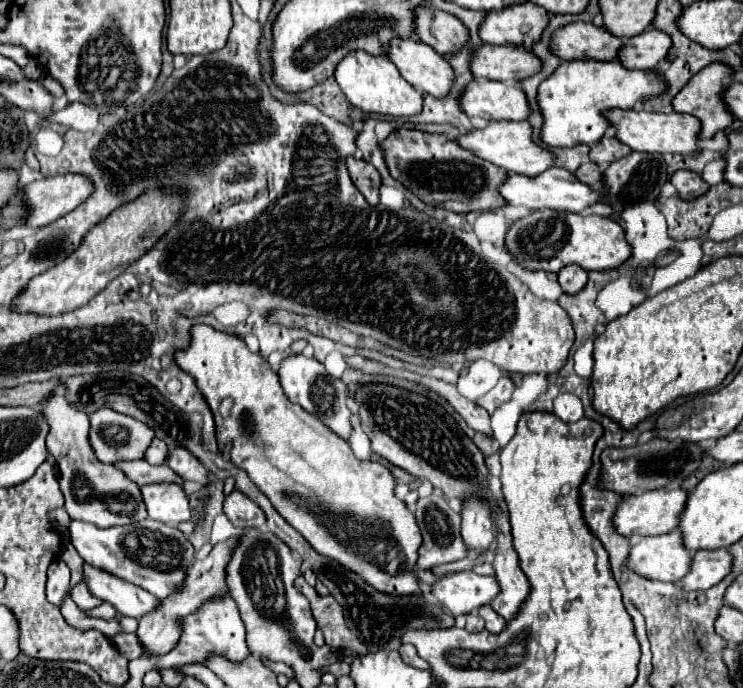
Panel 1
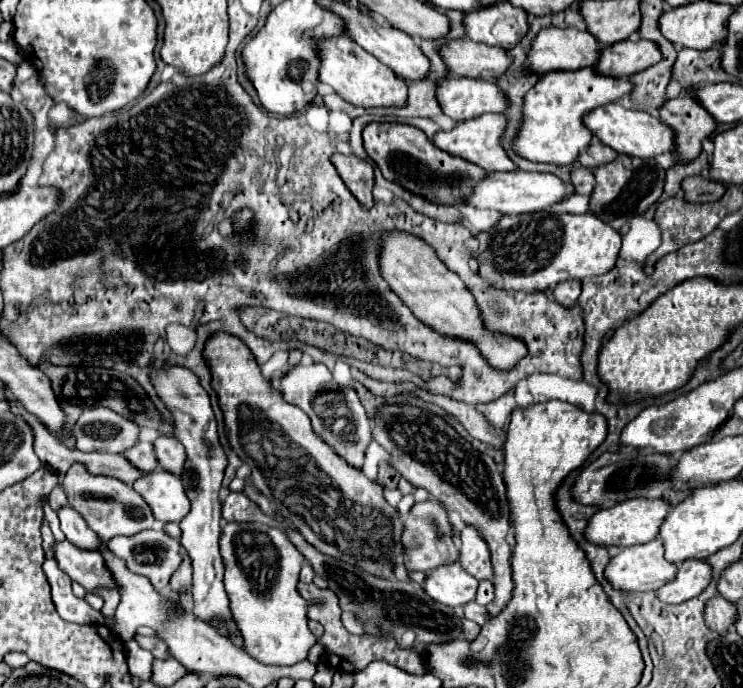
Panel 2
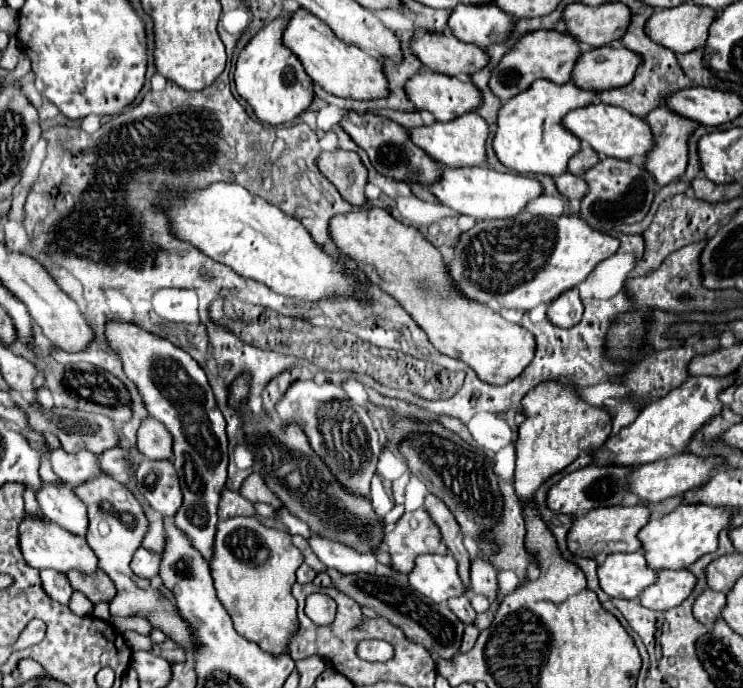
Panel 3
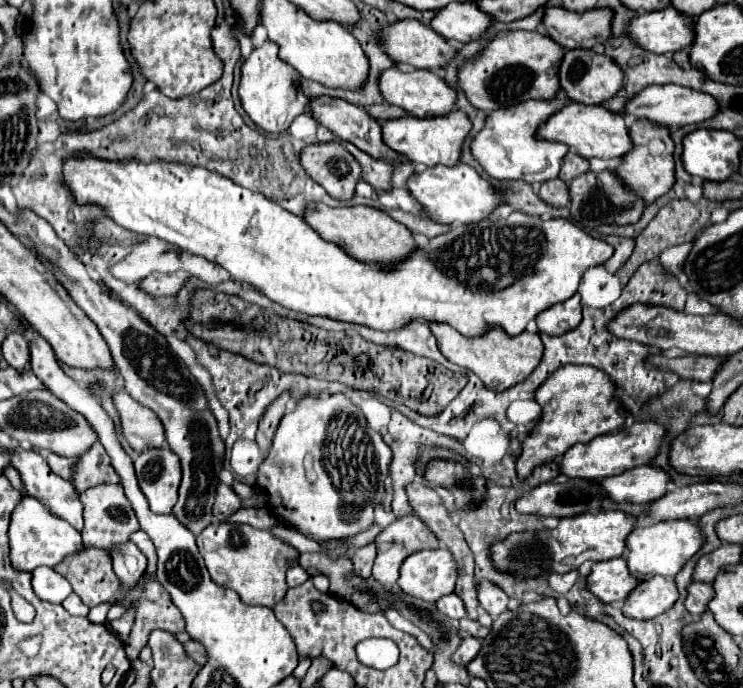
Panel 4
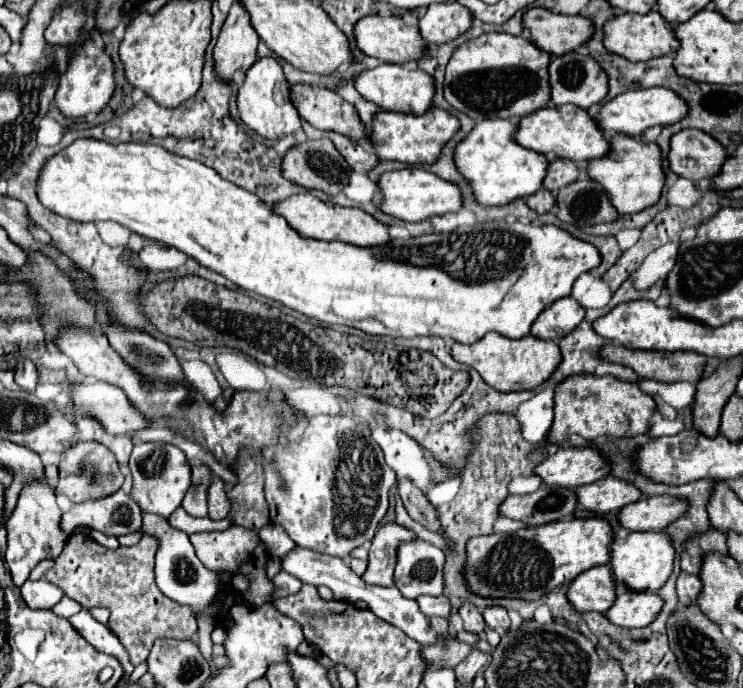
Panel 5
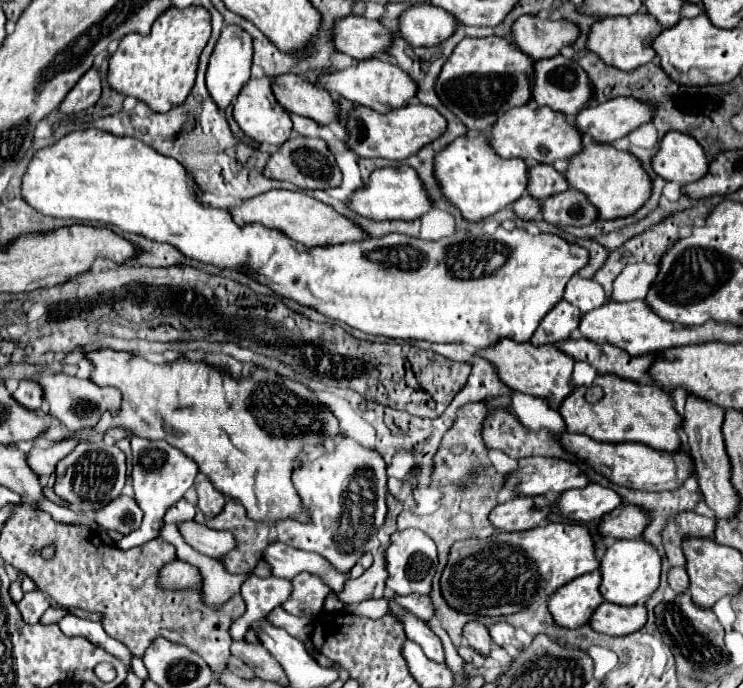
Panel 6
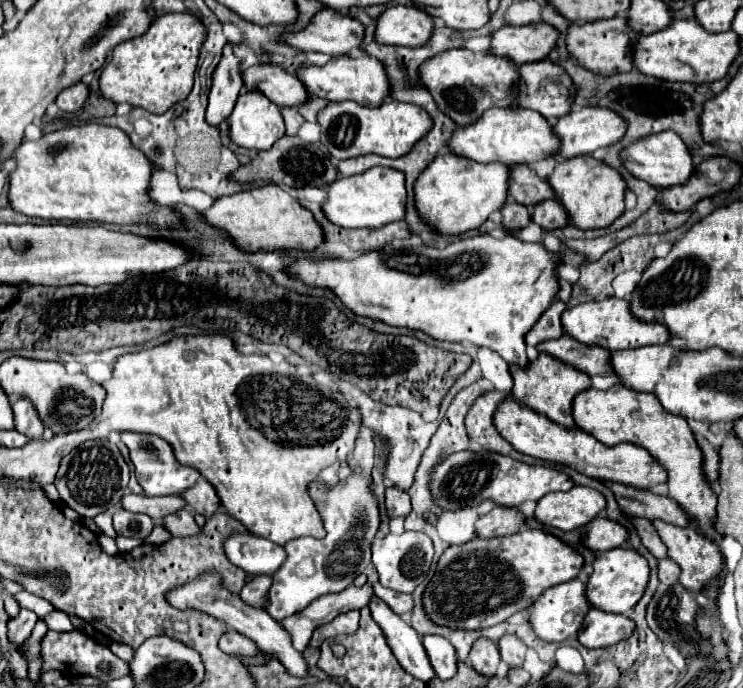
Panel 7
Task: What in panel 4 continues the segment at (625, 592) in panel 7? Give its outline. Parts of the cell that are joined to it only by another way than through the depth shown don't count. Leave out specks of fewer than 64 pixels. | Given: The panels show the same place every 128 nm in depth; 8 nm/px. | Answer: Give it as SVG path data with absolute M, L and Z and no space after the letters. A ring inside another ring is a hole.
M668 520L644 528L638 526L626 538L624 560L632 576L640 580L652 576L676 576L680 568L686 564L686 560L692 558L702 544L704 544L704 536L694 520Z

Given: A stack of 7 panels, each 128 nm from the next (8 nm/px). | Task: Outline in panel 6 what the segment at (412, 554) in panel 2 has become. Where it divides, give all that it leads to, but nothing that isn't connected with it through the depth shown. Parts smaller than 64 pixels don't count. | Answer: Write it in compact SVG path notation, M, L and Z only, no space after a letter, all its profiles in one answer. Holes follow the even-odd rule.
M380 546L380 550L376 550L374 554L374 564L356 580L350 580L344 584L344 588L336 594L338 602L342 602L344 606L354 604L354 602L362 602L368 598L382 598L384 596L384 582L386 582L386 566L384 566L384 550L386 546Z

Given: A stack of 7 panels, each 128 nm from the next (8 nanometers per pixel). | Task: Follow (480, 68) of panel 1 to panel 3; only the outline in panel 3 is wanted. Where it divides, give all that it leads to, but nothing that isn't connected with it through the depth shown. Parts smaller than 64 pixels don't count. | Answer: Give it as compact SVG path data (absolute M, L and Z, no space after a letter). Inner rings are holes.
M440 32L414 34L410 40L410 50L428 70L448 76L470 76L484 68L488 62L488 56L482 48L464 44L454 36Z

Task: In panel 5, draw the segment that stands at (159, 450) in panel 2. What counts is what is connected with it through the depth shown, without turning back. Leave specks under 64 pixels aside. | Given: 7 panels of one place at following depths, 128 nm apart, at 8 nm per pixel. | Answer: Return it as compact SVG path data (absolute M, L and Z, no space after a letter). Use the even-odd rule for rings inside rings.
M84 380L80 384L72 384L68 386L68 396L72 400L72 406L76 410L76 414L80 418L86 418L86 416L92 416L96 418L106 432L110 434L128 434L132 430L142 430L142 428L148 428L148 420L146 416L136 410L130 400L124 396L124 392L116 386L110 386L106 382L92 382L92 380Z

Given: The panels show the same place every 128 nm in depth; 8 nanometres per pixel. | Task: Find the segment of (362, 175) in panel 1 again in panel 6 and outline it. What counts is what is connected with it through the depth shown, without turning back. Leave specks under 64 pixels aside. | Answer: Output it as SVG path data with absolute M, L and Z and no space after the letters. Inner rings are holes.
M298 136L294 140L286 140L284 146L280 146L276 152L270 154L268 164L264 166L264 176L272 180L286 180L302 190L324 190L340 186L342 172L334 162L334 154L328 150L326 142L320 138L306 138Z

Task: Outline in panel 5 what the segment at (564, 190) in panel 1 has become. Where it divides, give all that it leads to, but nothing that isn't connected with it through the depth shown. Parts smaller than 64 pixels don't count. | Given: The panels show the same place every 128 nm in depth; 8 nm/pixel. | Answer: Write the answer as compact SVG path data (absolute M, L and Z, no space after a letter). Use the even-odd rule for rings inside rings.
M402 168L402 170L384 172L378 178L378 188L382 194L382 200L378 204L380 212L404 222L422 222L422 220L430 220L432 216L442 216L446 212L456 212L462 208L458 186L444 182L436 174L426 172L422 168Z

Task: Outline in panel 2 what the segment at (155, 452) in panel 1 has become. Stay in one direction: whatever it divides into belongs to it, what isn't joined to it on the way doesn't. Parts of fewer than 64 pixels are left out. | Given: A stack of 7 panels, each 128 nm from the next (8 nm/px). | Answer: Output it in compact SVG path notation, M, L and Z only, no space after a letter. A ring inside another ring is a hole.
M138 442L134 444L134 448L128 448L128 452L120 452L120 456L124 456L132 466L136 466L142 472L150 472L152 468L158 468L150 442Z

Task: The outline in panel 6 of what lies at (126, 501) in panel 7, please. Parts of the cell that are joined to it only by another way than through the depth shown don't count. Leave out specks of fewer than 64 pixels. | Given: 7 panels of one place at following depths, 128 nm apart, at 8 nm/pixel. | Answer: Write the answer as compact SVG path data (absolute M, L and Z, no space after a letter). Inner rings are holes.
M182 498L176 506L172 506L166 514L164 514L164 522L168 524L180 524L180 522L188 522L194 520L196 510L190 508L190 502L186 498Z

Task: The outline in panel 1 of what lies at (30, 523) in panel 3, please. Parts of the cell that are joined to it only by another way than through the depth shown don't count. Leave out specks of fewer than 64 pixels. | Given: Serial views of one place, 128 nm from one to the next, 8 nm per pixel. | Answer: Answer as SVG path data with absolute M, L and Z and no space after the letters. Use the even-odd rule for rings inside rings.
M86 562L82 564L82 580L96 598L110 602L124 616L142 618L146 612L158 606L156 596L150 592L128 580L120 580L118 576L110 576L110 572L92 568Z

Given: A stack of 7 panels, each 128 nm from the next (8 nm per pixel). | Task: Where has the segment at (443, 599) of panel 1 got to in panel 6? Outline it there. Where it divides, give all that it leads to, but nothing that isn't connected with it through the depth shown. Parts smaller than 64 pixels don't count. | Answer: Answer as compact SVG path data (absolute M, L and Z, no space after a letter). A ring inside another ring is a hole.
M408 528L402 532L394 532L390 536L390 546L384 552L384 560L386 560L386 570L388 570L386 586L392 592L400 596L406 596L412 592L418 592L418 594L430 592L430 584L438 566L438 556L436 556L436 544L422 530Z

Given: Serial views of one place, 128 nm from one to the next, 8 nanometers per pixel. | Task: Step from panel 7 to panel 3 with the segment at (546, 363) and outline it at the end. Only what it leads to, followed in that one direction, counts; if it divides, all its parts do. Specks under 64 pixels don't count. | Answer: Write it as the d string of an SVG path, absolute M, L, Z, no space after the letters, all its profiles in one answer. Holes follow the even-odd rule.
M370 208L336 214L328 232L332 242L356 262L370 282L394 296L410 312L438 352L466 362L482 382L504 386L532 362L536 352L534 336L520 324L504 320L500 312L460 296L452 288L440 252L416 228L398 222L382 208Z

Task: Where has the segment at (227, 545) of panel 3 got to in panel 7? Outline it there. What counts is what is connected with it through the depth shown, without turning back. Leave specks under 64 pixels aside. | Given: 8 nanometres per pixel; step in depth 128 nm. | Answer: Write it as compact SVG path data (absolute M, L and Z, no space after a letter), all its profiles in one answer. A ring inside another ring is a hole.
M186 508L172 512L168 516L164 516L162 526L172 534L172 536L196 536L200 532L200 528L194 522L194 514Z

